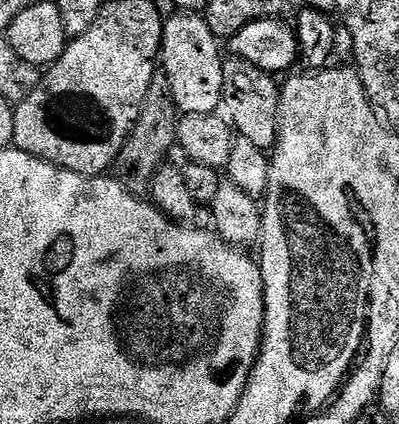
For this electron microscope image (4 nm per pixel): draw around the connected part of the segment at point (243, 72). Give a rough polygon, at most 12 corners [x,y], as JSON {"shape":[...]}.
{"shape":[[224,60],[223,111],[245,145],[276,143],[280,88],[269,73]]}

